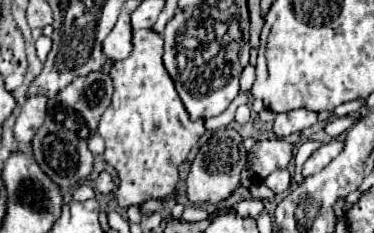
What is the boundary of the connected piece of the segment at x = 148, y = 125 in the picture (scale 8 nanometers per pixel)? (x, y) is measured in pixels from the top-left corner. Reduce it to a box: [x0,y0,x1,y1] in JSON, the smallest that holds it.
[99,30,205,208]

